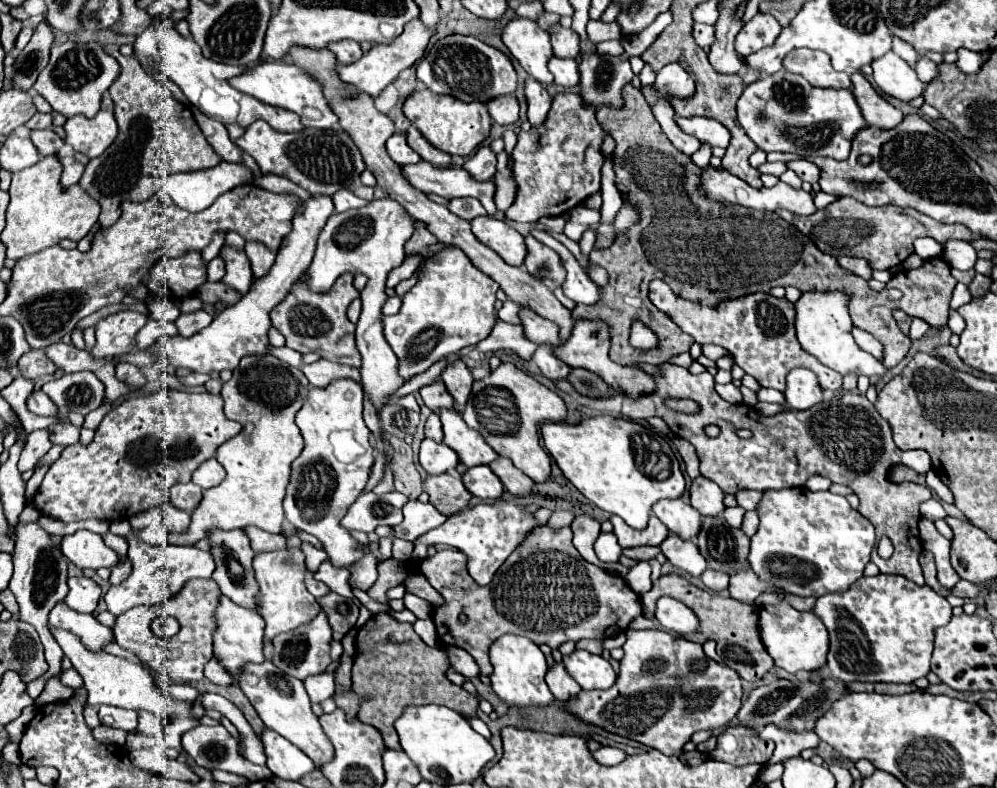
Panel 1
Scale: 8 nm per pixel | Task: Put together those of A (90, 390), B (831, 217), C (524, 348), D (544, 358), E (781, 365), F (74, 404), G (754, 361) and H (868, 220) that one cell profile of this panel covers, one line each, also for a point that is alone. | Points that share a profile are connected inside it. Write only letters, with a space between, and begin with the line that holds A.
A F
B H
C
D
E G

